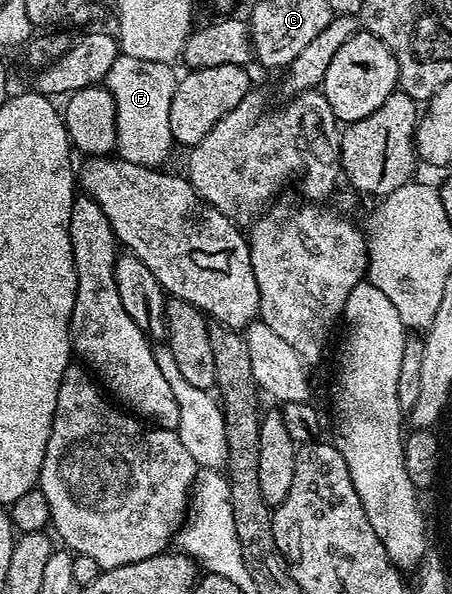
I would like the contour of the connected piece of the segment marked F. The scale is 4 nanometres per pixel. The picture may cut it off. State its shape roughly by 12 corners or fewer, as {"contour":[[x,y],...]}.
{"contour":[[120,54],[104,83],[124,161],[174,149],[171,64]]}

